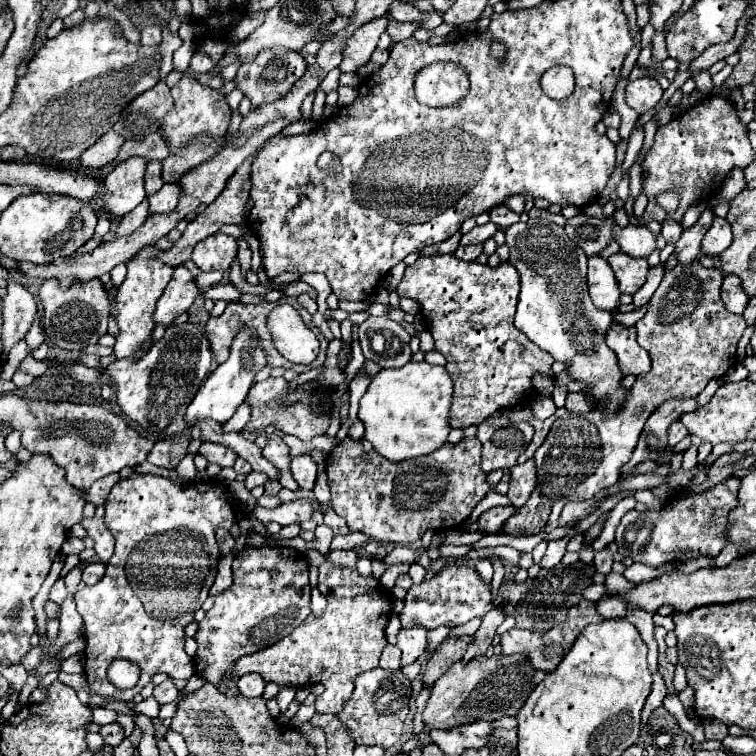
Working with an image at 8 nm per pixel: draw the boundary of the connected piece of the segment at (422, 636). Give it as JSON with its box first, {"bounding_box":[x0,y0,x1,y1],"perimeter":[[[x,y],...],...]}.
{"bounding_box":[398,625,426,665],"perimeter":[[[414,625],[410,629],[400,629],[398,643],[402,651],[402,665],[414,663],[426,651],[426,631],[422,625]]]}

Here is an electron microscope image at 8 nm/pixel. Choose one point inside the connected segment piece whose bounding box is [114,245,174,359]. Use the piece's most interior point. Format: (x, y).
(147, 277)

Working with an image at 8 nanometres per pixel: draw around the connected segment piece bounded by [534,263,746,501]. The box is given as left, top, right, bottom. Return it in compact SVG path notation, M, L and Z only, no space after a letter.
M678 263L670 273L664 275L660 287L652 295L646 315L636 323L638 343L650 353L652 359L650 373L640 375L632 385L632 399L628 399L628 411L624 411L624 415L608 419L608 415L600 415L600 411L588 411L580 415L566 411L566 415L554 421L546 441L534 453L538 471L538 489L544 493L546 499L590 501L594 499L596 493L616 485L620 479L620 469L630 461L648 415L666 399L672 397L686 399L698 395L712 377L722 377L736 363L736 345L742 337L742 331L746 329L746 321L740 315L732 315L724 309L724 303L720 299L722 279L724 279L722 271L714 267L704 269L700 263L694 263L692 267L680 267Z

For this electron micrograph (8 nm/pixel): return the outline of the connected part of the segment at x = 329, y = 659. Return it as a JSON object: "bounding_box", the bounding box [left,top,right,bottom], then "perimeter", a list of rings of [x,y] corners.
{"bounding_box":[216,567,392,713],"perimeter":[[[318,567],[320,577],[318,577],[318,589],[324,593],[328,599],[328,607],[320,619],[308,615],[302,625],[298,625],[288,637],[280,639],[278,643],[254,653],[254,655],[244,655],[240,657],[230,673],[226,673],[216,689],[220,693],[228,691],[230,683],[236,683],[242,675],[250,671],[258,671],[266,681],[276,681],[278,685],[290,685],[290,687],[302,687],[302,685],[314,685],[314,683],[324,683],[326,691],[318,696],[315,701],[316,713],[338,713],[340,707],[350,699],[354,691],[354,679],[378,665],[380,653],[386,647],[386,637],[384,629],[388,625],[388,619],[392,615],[392,595],[374,579],[374,577],[362,577],[356,569],[344,571],[344,567]]]}

